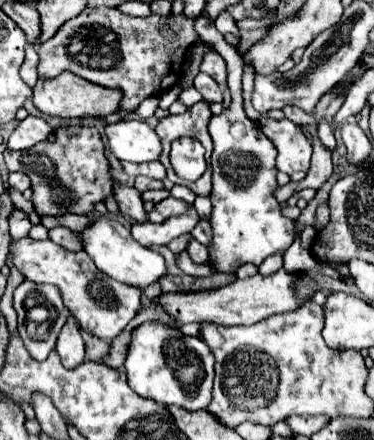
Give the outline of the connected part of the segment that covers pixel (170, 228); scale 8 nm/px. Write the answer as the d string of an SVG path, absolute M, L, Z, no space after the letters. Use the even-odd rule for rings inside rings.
M188 210L186 214L178 216L178 218L168 218L162 224L134 224L130 228L130 234L134 240L138 240L138 244L142 246L166 246L166 242L170 242L172 238L176 238L178 234L186 234L190 232L196 224L198 224L198 214L196 210Z

